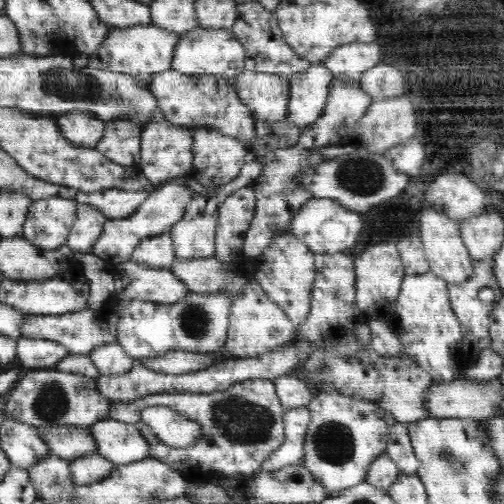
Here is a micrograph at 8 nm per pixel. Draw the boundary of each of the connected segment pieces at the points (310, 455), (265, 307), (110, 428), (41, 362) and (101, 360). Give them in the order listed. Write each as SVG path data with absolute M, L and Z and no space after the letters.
M322 391L314 395L308 403L311 421L306 430L304 438L304 460L302 464L318 483L326 487L328 496L337 495L341 490L360 484L366 478L366 473L370 464L378 458L384 450L387 450L389 441L389 427L384 420L384 411L376 403L364 401L362 399L348 397L336 391Z
M258 278L246 284L232 301L227 339L222 350L235 358L252 358L295 340L296 326L261 287Z
M106 419L90 425L96 453L116 465L126 465L150 457L150 447L136 425Z
M18 338L17 356L28 369L53 369L71 352L63 344L50 339Z
M117 342L96 346L88 355L100 375L105 376L128 373L136 362Z

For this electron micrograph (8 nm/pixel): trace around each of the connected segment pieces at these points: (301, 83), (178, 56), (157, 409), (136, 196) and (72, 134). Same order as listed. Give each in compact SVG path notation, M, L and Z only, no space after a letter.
M311 63L310 68L289 77L290 94L286 120L301 128L316 122L326 106L332 72L324 63Z
M200 26L180 34L176 43L171 69L192 78L221 77L229 82L238 78L245 69L246 50L231 29L209 29Z
M147 406L141 412L141 419L164 444L174 448L194 446L202 438L200 423L169 406Z
M110 189L88 194L80 192L75 200L93 206L107 219L120 219L132 216L148 195L148 191Z
M76 110L53 117L64 138L76 145L96 147L104 136L106 123L91 113Z

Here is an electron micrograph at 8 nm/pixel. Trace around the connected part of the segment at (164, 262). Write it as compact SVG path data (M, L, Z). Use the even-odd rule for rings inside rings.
M168 233L154 235L140 242L130 261L151 268L170 269L177 260L173 241Z

